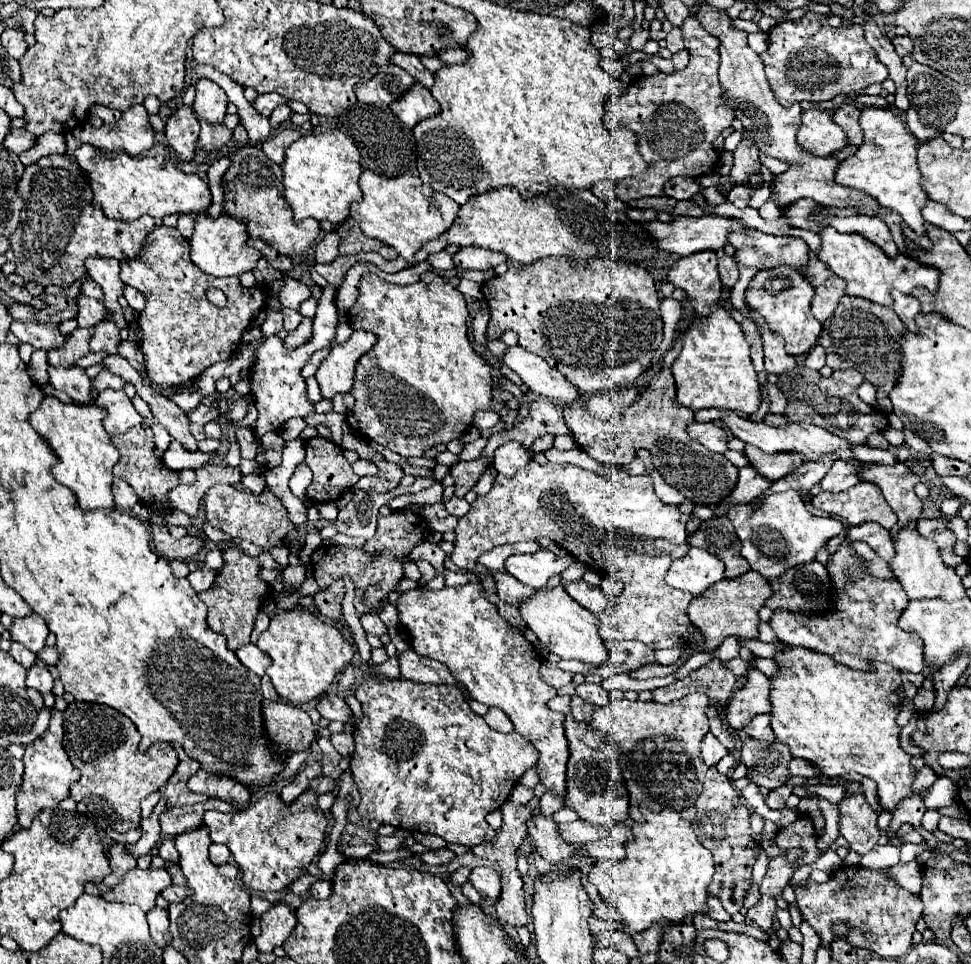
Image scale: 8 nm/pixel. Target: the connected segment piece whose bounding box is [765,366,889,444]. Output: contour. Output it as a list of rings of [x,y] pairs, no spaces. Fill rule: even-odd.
[[[795,366],[789,372],[779,374],[777,386],[787,396],[787,408],[783,414],[769,414],[765,422],[769,424],[789,424],[789,422],[811,422],[825,428],[831,434],[847,440],[849,444],[865,444],[871,432],[885,430],[889,426],[887,416],[857,396],[857,386],[865,378],[855,370],[837,370],[831,378],[823,378],[817,370],[807,366]]]

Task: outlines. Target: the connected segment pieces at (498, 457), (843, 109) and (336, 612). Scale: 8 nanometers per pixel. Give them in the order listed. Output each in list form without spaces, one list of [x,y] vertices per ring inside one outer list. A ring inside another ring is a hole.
[[[507,442],[503,446],[499,446],[495,450],[495,458],[493,458],[493,468],[497,470],[497,474],[503,476],[513,476],[519,468],[523,468],[527,462],[531,460],[529,450],[523,448],[523,444],[519,442]]]
[[[843,104],[839,106],[831,120],[841,126],[841,130],[847,136],[847,144],[851,146],[859,146],[863,142],[863,130],[859,128],[859,108],[855,104]]]
[[[335,580],[335,582],[331,584],[331,588],[319,590],[317,594],[313,594],[313,602],[315,602],[317,610],[319,610],[323,616],[327,616],[327,618],[331,618],[331,620],[337,620],[337,622],[351,634],[351,630],[349,630],[349,626],[347,626],[347,620],[343,618],[343,610],[341,610],[341,600],[343,600],[343,596],[345,596],[345,584],[343,584],[343,580]]]

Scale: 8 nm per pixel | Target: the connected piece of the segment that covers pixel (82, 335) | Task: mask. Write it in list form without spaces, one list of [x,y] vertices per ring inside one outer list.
[[[75,328],[71,334],[65,336],[65,344],[61,348],[49,350],[49,354],[47,354],[49,364],[63,366],[63,368],[73,366],[79,358],[83,358],[85,354],[91,352],[89,340],[91,340],[93,332],[95,332],[95,328]]]

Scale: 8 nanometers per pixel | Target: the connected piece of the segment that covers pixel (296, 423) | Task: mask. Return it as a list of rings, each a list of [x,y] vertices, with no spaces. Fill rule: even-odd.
[[[301,417],[289,419],[282,427],[281,436],[285,441],[291,441],[299,437],[299,434],[307,426]]]

